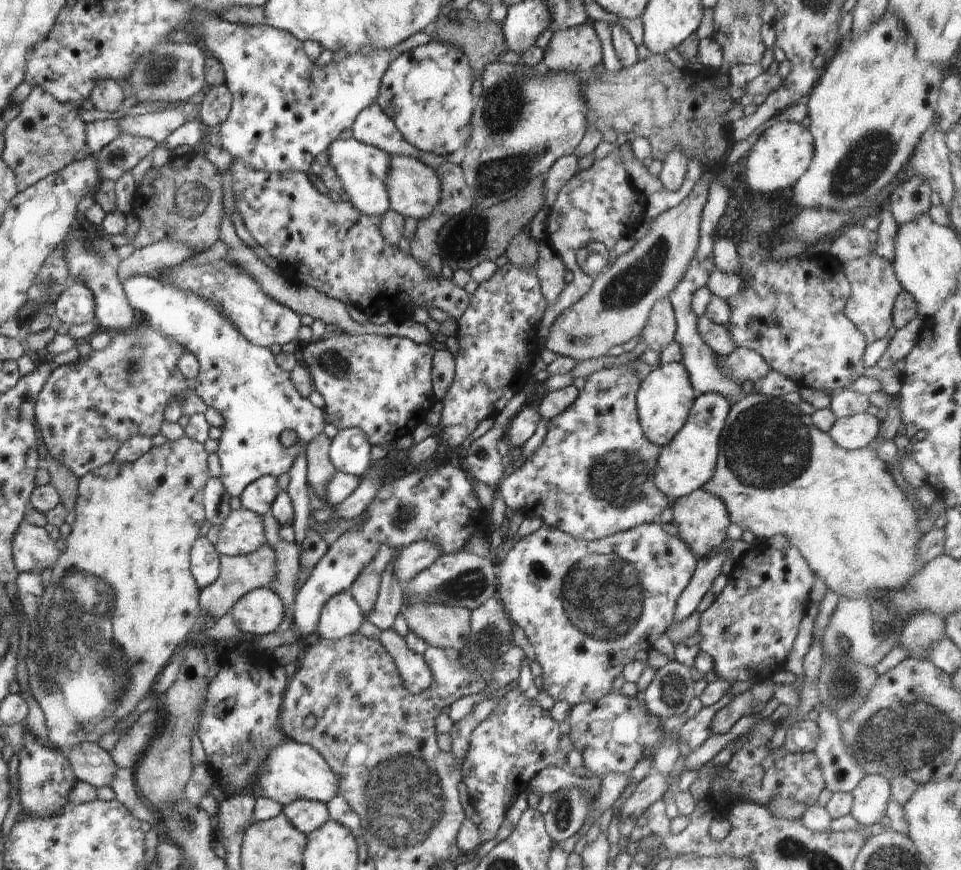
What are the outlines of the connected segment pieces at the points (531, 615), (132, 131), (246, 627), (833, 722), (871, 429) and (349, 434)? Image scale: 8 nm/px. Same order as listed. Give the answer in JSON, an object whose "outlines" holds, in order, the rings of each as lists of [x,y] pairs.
{"outlines":[[[[644,523],[623,533],[616,533],[600,540],[587,541],[574,538],[558,529],[553,529],[544,524],[535,532],[522,537],[519,542],[509,544],[506,558],[498,567],[499,584],[496,596],[503,604],[513,624],[517,624],[524,630],[528,640],[534,646],[536,660],[542,667],[543,690],[548,692],[550,698],[555,701],[566,700],[569,705],[576,706],[585,702],[596,702],[613,690],[612,682],[623,672],[624,667],[634,661],[638,650],[652,649],[652,643],[673,624],[673,616],[676,603],[682,591],[688,586],[694,574],[698,558],[696,558],[689,546],[678,536],[664,532],[658,523]]],[[[187,108],[162,109],[141,115],[124,115],[117,120],[122,135],[165,142],[166,137],[186,123]]],[[[260,587],[239,598],[231,611],[240,630],[263,637],[278,630],[285,606],[272,589]]],[[[824,703],[819,704],[816,710],[820,734],[813,752],[817,756],[825,788],[833,793],[851,793],[866,776],[865,770],[856,764],[853,755],[848,754],[840,721],[833,710]]],[[[868,413],[838,417],[828,434],[839,447],[846,450],[868,447],[879,436],[881,418]]],[[[352,427],[339,430],[331,439],[328,456],[336,471],[361,478],[371,465],[371,448],[372,445],[364,431]]]]}

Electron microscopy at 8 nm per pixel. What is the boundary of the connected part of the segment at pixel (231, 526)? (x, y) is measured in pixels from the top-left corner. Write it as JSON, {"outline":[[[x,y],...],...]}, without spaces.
{"outline":[[[244,507],[231,510],[219,524],[215,549],[220,555],[249,555],[267,542],[263,515]]]}

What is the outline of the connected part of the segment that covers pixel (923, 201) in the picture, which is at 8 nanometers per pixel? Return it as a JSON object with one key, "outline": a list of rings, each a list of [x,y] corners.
{"outline":[[[919,174],[896,184],[889,198],[891,213],[899,226],[929,211],[930,194],[931,186]]]}

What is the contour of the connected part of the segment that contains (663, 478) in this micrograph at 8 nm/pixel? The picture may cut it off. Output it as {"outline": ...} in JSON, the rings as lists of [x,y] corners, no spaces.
{"outline":[[[718,393],[697,394],[685,425],[661,448],[657,458],[655,487],[666,496],[680,498],[704,486],[716,470],[719,438],[731,403]]]}

